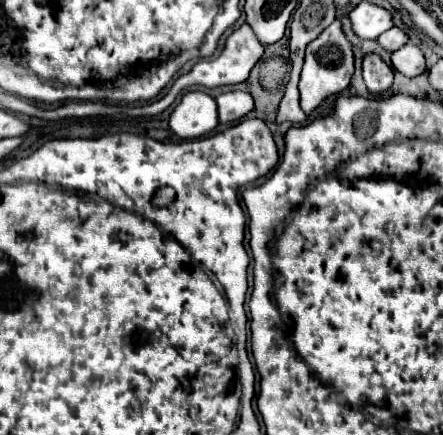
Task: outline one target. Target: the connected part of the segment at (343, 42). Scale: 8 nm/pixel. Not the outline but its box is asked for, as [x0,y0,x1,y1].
[300,19,354,113]

